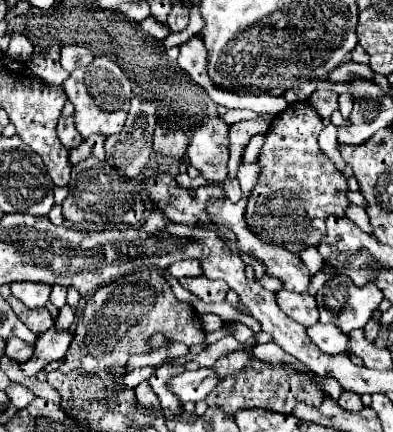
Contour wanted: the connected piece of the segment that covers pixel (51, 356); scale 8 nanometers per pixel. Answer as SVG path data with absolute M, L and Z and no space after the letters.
M56 327L48 329L46 333L42 333L38 337L36 351L34 351L32 359L22 365L22 371L26 375L36 375L44 365L48 365L52 361L60 361L64 357L64 353L68 351L70 341L72 341L70 331L58 331Z

